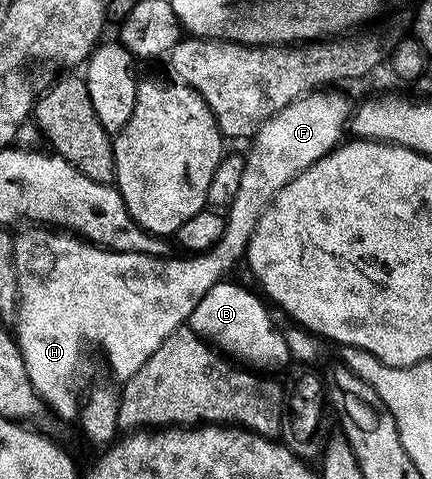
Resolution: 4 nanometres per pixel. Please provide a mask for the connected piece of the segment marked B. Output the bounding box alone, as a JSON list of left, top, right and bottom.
[190,281,290,369]

